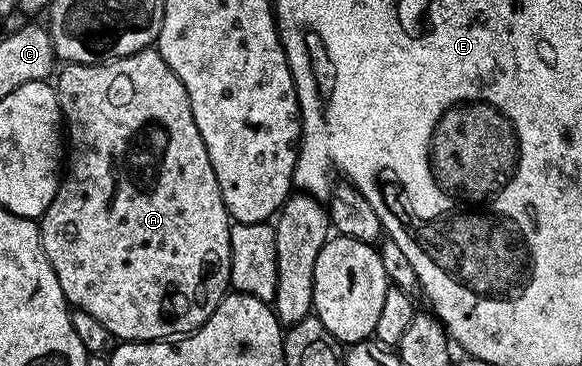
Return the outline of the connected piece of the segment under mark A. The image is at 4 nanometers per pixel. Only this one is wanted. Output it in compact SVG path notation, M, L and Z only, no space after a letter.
M153 47L119 60L105 60L103 64L66 62L57 69L57 76L58 105L62 111L64 132L68 137L68 163L65 165L57 194L40 218L40 231L44 254L48 262L52 262L52 270L56 270L56 278L60 278L60 290L64 290L67 304L104 322L111 334L122 342L164 340L193 332L214 313L222 297L227 295L230 283L232 221L230 211L224 206L220 182L216 182L216 170L212 170L204 138L200 138L200 130L196 130L196 118L192 118L192 106L188 102L188 90L184 90L184 82L180 82L180 78L172 74L168 62L164 62L162 55Z

